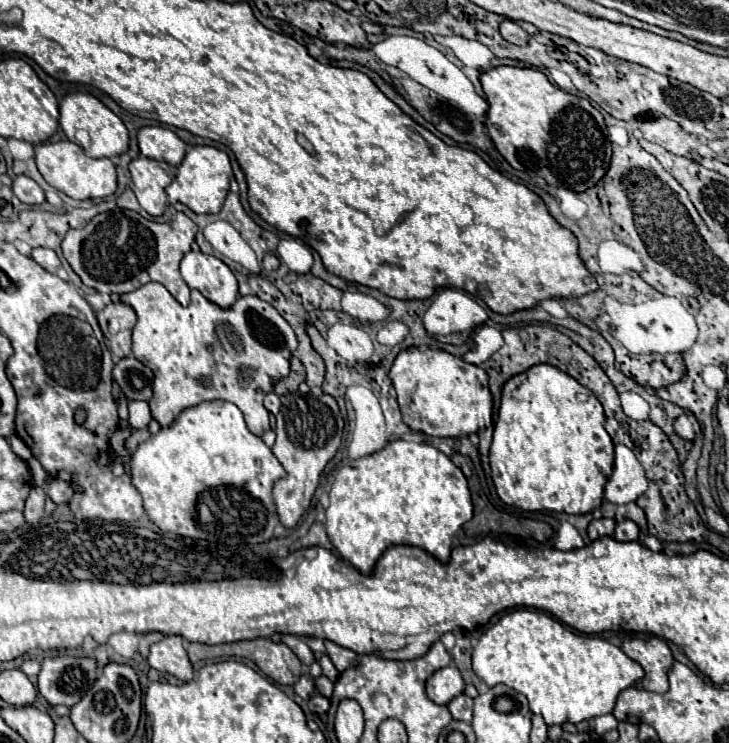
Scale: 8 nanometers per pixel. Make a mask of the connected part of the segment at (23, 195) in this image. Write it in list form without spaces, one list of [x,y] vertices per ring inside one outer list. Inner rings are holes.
[[[26,175],[14,177],[12,191],[14,191],[14,195],[16,195],[22,203],[26,203],[26,205],[42,205],[42,203],[46,201],[44,191],[40,189],[40,185],[38,185],[34,179],[26,177]]]

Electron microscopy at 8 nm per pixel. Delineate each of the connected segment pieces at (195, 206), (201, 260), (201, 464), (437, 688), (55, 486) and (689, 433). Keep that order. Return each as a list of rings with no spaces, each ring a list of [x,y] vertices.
[[[206,145],[192,147],[188,149],[182,165],[178,167],[176,179],[165,189],[168,202],[172,205],[177,202],[188,205],[194,213],[218,213],[228,195],[230,177],[232,177],[232,167],[224,151]]]
[[[190,251],[180,263],[180,273],[190,289],[198,289],[218,307],[230,307],[238,297],[238,281],[230,267],[214,255]]]
[[[204,401],[204,403],[198,403],[196,407],[182,411],[180,417],[176,417],[176,421],[170,427],[162,427],[156,435],[152,435],[144,443],[140,443],[130,459],[130,481],[142,495],[144,511],[154,525],[158,525],[164,533],[176,533],[180,537],[190,537],[190,539],[220,541],[226,545],[240,545],[240,543],[258,545],[258,543],[266,543],[274,537],[274,527],[278,525],[278,515],[276,515],[276,505],[272,501],[272,487],[274,487],[274,481],[280,477],[284,477],[284,467],[280,465],[280,461],[274,457],[270,447],[266,447],[266,443],[260,437],[250,433],[242,411],[234,403],[228,403],[228,401]]]
[[[448,665],[448,667],[436,671],[426,683],[426,693],[436,705],[446,705],[454,697],[462,695],[464,693],[464,681],[462,681],[458,667]]]
[[[52,479],[52,483],[50,483],[50,489],[48,489],[48,497],[56,503],[56,505],[60,505],[60,503],[66,503],[68,499],[72,499],[72,495],[74,495],[74,489],[70,489],[70,483],[66,483],[66,481],[62,481],[62,479]]]
[[[682,413],[682,415],[676,417],[676,421],[674,421],[674,433],[676,433],[680,439],[694,441],[696,435],[700,433],[700,425],[698,425],[698,421],[696,421],[694,415]]]

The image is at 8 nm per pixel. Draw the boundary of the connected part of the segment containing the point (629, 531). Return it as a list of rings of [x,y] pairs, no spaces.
[[[620,521],[614,531],[616,541],[638,541],[638,525],[634,521]]]

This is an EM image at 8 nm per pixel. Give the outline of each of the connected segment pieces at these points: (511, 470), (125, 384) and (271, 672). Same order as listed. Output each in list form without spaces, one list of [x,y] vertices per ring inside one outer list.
[[[536,365],[508,379],[502,387],[498,421],[494,425],[494,439],[489,450],[491,476],[498,497],[506,505],[524,511],[546,509],[582,515],[598,509],[604,485],[614,467],[614,443],[604,429],[604,421],[604,409],[592,391],[556,367]]]
[[[136,357],[120,359],[112,369],[112,379],[130,401],[148,401],[152,397],[152,371]]]
[[[254,639],[254,641],[236,641],[222,645],[202,645],[188,643],[188,657],[192,663],[212,657],[244,657],[254,661],[264,675],[274,679],[280,685],[294,685],[300,679],[300,661],[298,657],[284,645],[272,643],[270,639]]]

